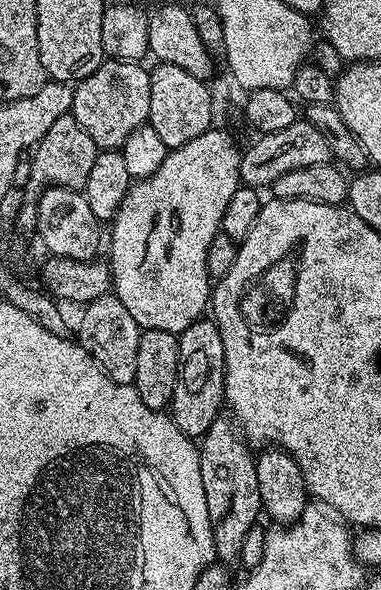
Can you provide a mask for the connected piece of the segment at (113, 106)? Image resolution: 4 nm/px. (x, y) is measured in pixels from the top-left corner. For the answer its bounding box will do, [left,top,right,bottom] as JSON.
[69,60,151,151]

